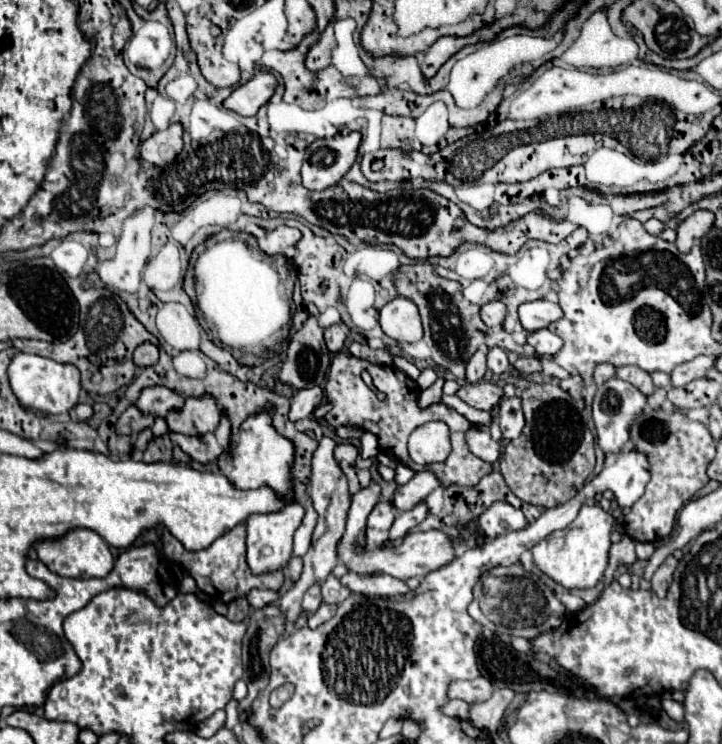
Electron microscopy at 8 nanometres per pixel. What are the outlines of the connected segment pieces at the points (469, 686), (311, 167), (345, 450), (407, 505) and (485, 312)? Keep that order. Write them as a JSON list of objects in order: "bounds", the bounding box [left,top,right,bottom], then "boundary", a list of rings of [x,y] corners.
[{"bounds":[447,677,493,703],"boundary":[[[477,677],[473,681],[451,681],[447,689],[449,699],[463,699],[467,703],[485,701],[493,693],[493,685],[485,677]]]},{"bounds":[301,131,359,191],"boundary":[[[351,131],[347,135],[337,133],[331,139],[315,139],[305,151],[301,167],[303,185],[311,191],[323,191],[339,183],[357,159],[359,141],[359,131]]]},{"bounds":[335,443,359,465],"boundary":[[[339,443],[335,447],[335,459],[337,461],[347,461],[347,463],[353,465],[355,459],[357,459],[357,455],[359,455],[359,449],[353,443]]]},{"bounds":[393,471,441,511],"boundary":[[[423,471],[423,473],[415,473],[415,477],[405,483],[399,485],[395,495],[393,495],[393,507],[397,511],[409,511],[413,509],[417,503],[421,503],[423,499],[427,499],[427,495],[439,487],[441,483],[435,479],[435,475],[431,471]]]},{"bounds":[479,301,505,327],"boundary":[[[489,301],[487,305],[481,307],[479,311],[481,319],[485,325],[493,327],[493,325],[501,325],[503,319],[505,319],[505,305],[501,301]]]}]

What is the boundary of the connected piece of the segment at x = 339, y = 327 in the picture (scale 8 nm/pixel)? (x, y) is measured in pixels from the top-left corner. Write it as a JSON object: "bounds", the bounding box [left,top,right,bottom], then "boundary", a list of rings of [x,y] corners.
{"bounds":[325,323,349,353],"boundary":[[[335,323],[331,327],[325,329],[325,343],[327,343],[327,349],[331,353],[339,353],[343,349],[343,343],[345,343],[345,337],[347,337],[349,329],[343,325],[343,323]]]}

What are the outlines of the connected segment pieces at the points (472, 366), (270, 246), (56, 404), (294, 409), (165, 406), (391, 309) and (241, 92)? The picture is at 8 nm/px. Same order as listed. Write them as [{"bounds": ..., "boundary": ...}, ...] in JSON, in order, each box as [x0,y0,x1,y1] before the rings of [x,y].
[{"bounds":[467,347,487,383],"boundary":[[[485,347],[477,349],[477,353],[473,353],[473,357],[467,363],[467,381],[469,383],[477,383],[483,379],[485,371],[487,371],[487,357],[485,357]]]},{"bounds":[243,217,301,255],"boundary":[[[245,217],[245,227],[243,231],[247,233],[253,233],[259,241],[259,247],[267,253],[267,255],[277,255],[277,253],[283,253],[287,247],[295,245],[299,239],[301,239],[301,231],[299,229],[293,229],[293,227],[287,227],[287,225],[279,225],[277,229],[273,231],[267,231],[259,225],[255,225],[253,221],[249,221]]]},{"bounds":[9,353,79,415],"boundary":[[[15,353],[11,365],[9,365],[9,383],[21,405],[49,413],[49,415],[63,415],[69,413],[71,407],[75,407],[79,399],[79,369],[75,365],[65,365],[59,361],[53,361],[49,357],[41,357],[35,353]]]},{"bounds":[289,385,323,421],"boundary":[[[315,385],[313,389],[297,389],[291,399],[289,419],[297,421],[303,417],[309,417],[321,401],[323,401],[323,389],[319,385]]]},{"bounds":[137,385,185,417],"boundary":[[[153,385],[141,391],[137,399],[137,407],[143,413],[153,413],[155,417],[165,417],[171,409],[179,409],[185,397],[181,393],[173,393],[173,389],[165,389],[165,385]]]},{"bounds":[381,297,423,343],"boundary":[[[395,297],[381,309],[381,327],[385,335],[399,343],[419,341],[423,337],[419,311],[415,303],[405,297]]]},{"bounds":[223,71,275,115],"boundary":[[[257,71],[247,83],[233,89],[233,93],[223,101],[223,107],[239,115],[255,115],[259,107],[271,99],[275,85],[275,77],[269,71]]]}]

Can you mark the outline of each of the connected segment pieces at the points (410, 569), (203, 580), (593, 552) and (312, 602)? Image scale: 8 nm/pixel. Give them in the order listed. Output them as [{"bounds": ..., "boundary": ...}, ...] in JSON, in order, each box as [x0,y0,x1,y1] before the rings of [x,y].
[{"bounds":[337,483,453,579],"boundary":[[[371,483],[369,487],[359,489],[353,499],[351,499],[351,513],[347,517],[347,531],[337,543],[337,557],[339,561],[355,573],[389,573],[397,579],[407,579],[407,577],[423,577],[433,569],[443,567],[453,559],[453,543],[447,539],[445,533],[441,531],[419,531],[419,533],[407,533],[403,541],[397,547],[377,547],[369,551],[361,539],[367,529],[367,517],[373,511],[373,505],[381,501],[381,487],[376,483]]]},{"bounds":[163,525,285,603],"boundary":[[[245,525],[233,527],[229,533],[215,539],[207,549],[201,551],[187,551],[167,529],[163,529],[163,555],[175,563],[179,563],[195,581],[197,587],[213,599],[221,599],[223,603],[233,601],[235,597],[245,597],[251,589],[271,589],[279,591],[285,581],[283,569],[273,573],[253,575],[247,561],[245,561]]]},{"bounds":[531,505,615,589],"boundary":[[[583,505],[573,523],[569,523],[565,529],[549,533],[549,537],[545,537],[537,545],[533,545],[531,553],[533,553],[535,565],[547,577],[551,577],[555,583],[563,585],[565,589],[595,587],[607,567],[609,547],[611,547],[609,535],[611,535],[613,523],[615,523],[613,515],[605,509],[601,509],[599,505]]]},{"bounds":[303,585,323,613],"boundary":[[[319,585],[309,587],[307,593],[305,593],[305,597],[303,597],[303,611],[315,613],[315,611],[319,609],[321,601],[323,601],[323,599],[321,599],[321,589],[319,589]]]}]

